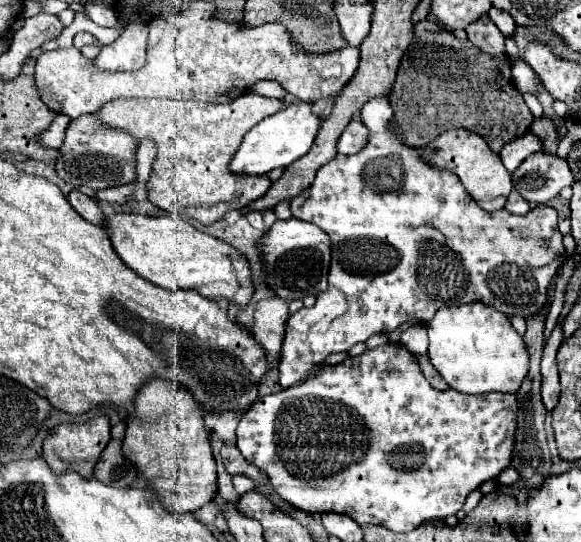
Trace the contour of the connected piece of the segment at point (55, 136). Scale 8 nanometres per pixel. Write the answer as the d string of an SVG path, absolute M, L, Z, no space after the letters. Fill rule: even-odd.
M59 113L59 115L53 119L51 127L45 129L45 131L39 135L41 145L43 145L43 147L51 147L51 149L59 149L61 143L63 143L65 129L67 129L69 121L71 121L71 119L69 119L67 115L61 115L61 113Z

